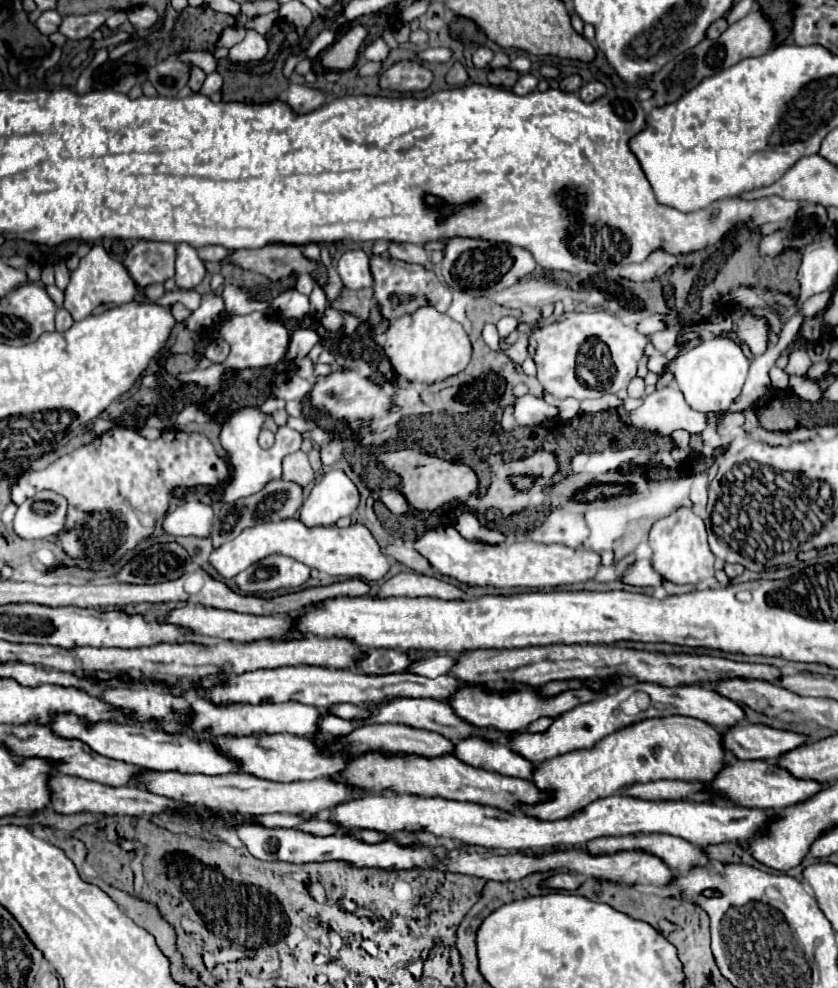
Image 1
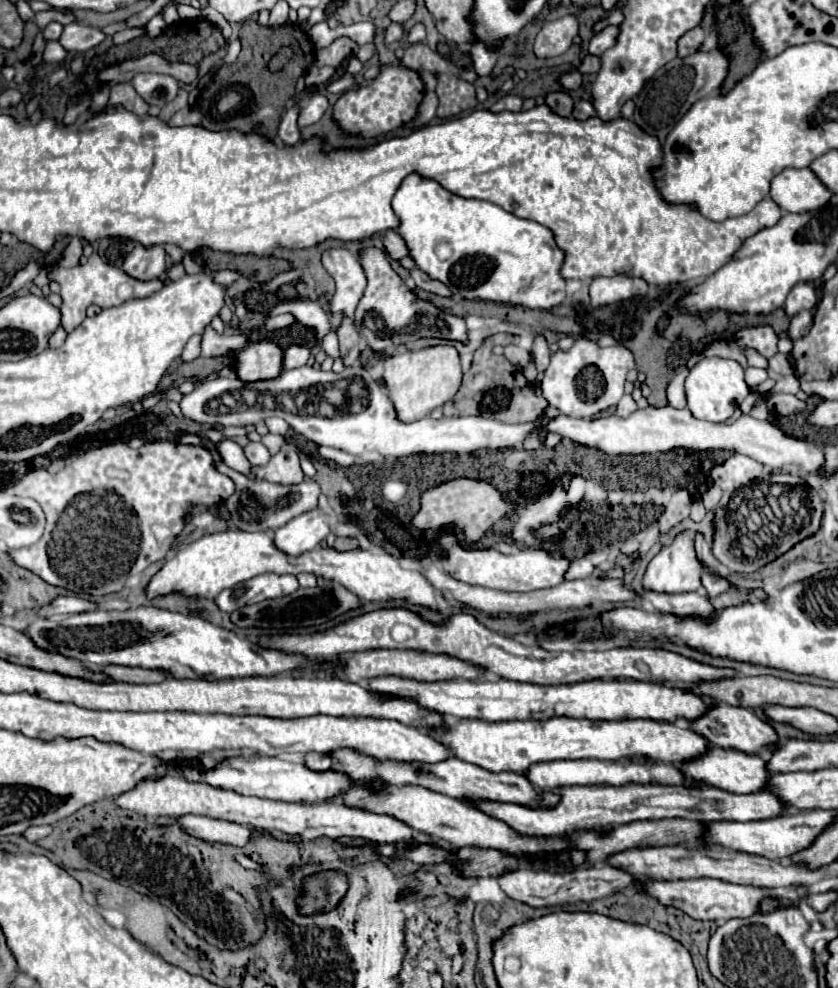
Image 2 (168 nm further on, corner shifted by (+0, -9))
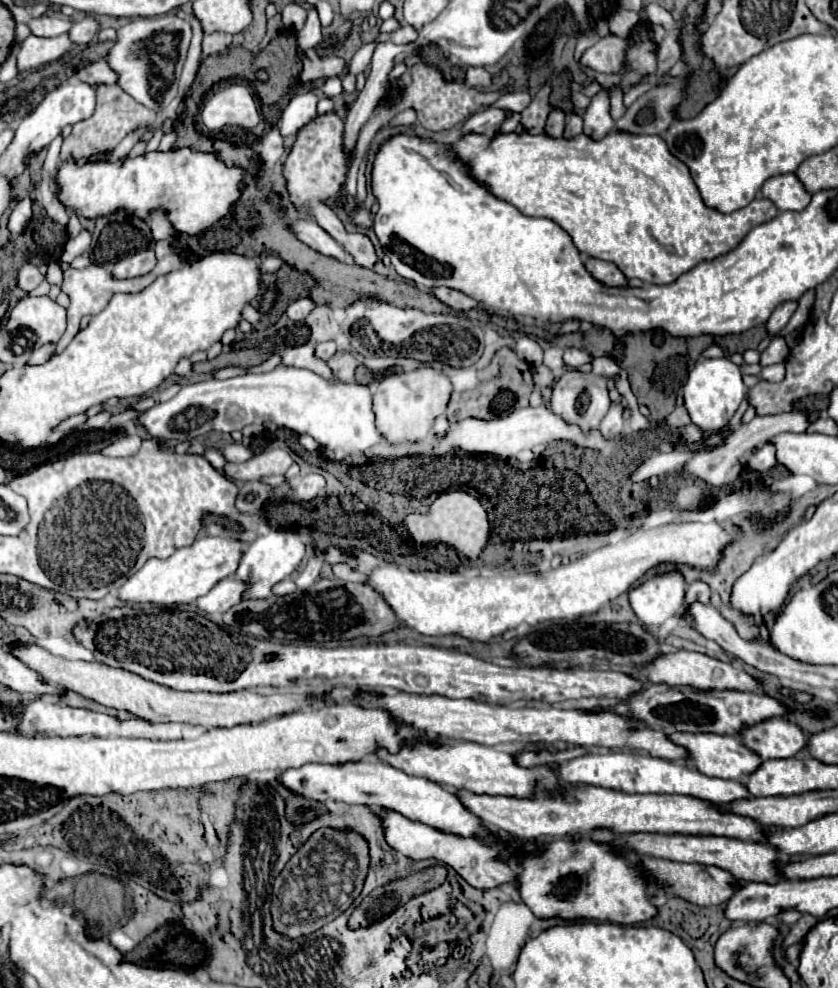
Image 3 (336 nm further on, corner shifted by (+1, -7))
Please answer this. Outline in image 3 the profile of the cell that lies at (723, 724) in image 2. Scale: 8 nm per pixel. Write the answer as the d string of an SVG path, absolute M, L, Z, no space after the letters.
M784 717L764 719L752 727L746 727L740 735L740 741L762 759L784 759L794 757L806 747L806 737Z

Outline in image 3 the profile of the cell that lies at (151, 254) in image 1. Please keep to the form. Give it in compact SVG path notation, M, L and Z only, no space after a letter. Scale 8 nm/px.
M144 249L144 251L128 255L128 257L120 259L118 263L114 263L112 275L116 279L138 277L138 275L150 273L154 269L154 265L156 265L156 253L154 253L154 249Z

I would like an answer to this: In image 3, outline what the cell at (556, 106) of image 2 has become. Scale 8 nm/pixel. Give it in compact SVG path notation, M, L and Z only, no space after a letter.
M552 109L546 121L546 133L554 135L554 137L562 137L564 133L564 111L562 109Z

